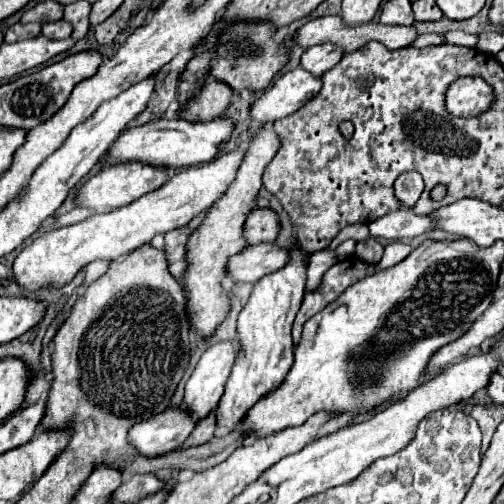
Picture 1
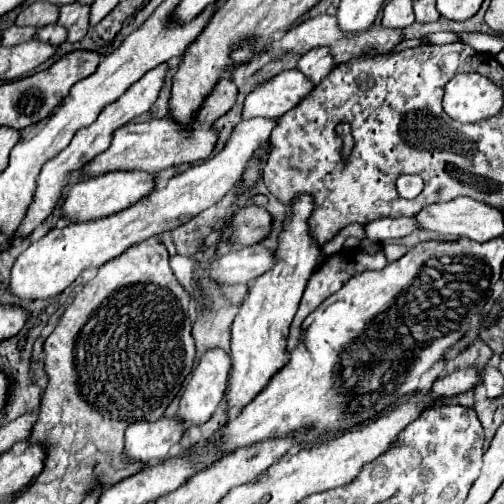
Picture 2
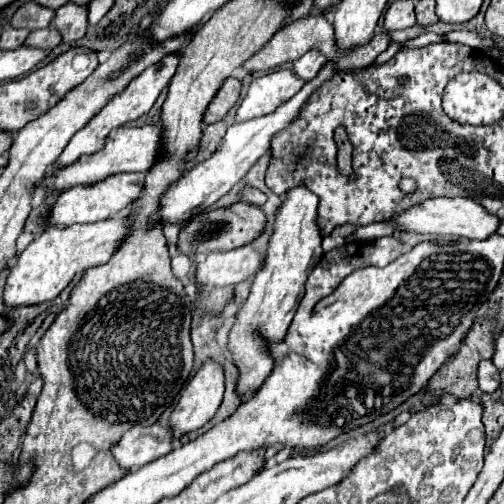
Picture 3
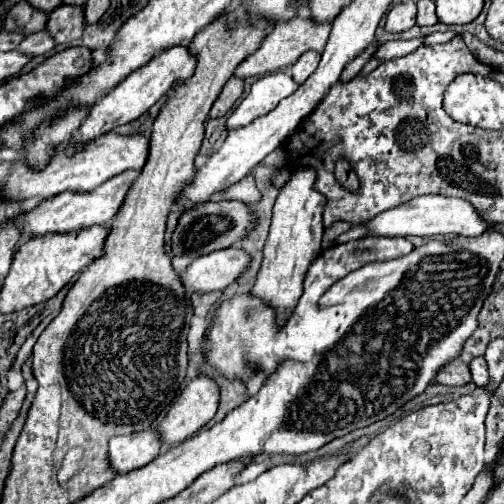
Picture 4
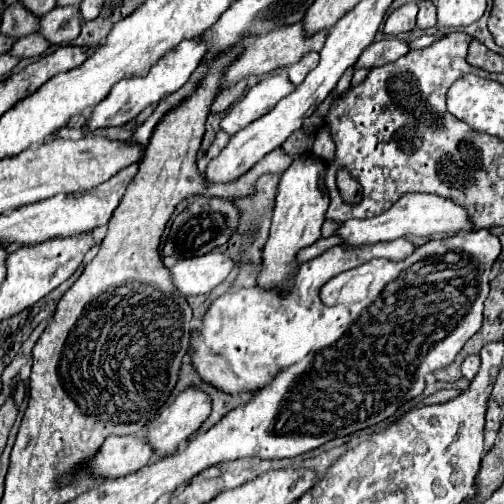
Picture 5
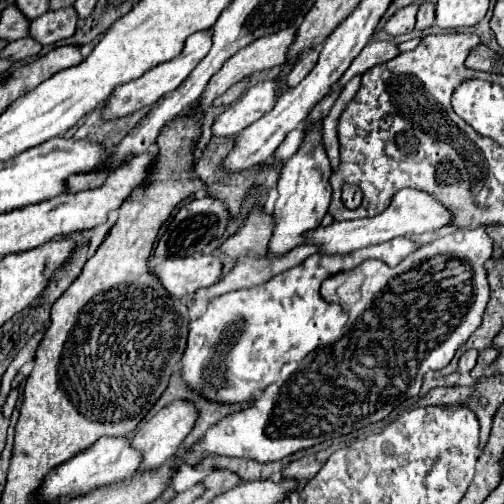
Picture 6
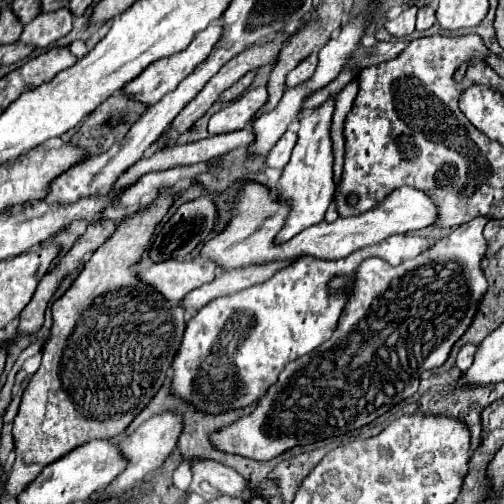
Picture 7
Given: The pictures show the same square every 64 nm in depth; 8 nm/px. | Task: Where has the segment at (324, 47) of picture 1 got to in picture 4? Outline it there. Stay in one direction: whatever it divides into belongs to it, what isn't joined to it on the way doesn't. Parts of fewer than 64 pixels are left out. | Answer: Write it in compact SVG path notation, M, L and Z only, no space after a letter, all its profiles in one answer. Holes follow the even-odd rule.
M310 50L310 52L306 52L292 68L290 68L290 72L292 72L292 78L298 82L298 84L304 84L306 82L306 78L318 68L318 62L320 62L320 54L318 52L314 52L314 50Z

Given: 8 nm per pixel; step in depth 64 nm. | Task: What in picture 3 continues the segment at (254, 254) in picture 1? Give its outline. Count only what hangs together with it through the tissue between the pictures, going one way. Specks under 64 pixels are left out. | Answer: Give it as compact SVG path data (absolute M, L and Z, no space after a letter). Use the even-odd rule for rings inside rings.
M242 246L228 252L210 252L208 258L198 264L196 280L208 288L234 286L254 276L262 264L264 258L252 246Z

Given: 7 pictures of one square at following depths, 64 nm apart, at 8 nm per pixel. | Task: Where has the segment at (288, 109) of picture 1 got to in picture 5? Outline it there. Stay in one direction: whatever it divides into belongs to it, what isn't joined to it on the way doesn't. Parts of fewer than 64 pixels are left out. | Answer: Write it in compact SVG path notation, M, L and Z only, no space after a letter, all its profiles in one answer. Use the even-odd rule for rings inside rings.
M272 74L270 78L260 80L244 94L244 98L240 102L236 102L226 112L226 116L220 124L222 130L228 134L236 134L250 122L254 122L254 120L262 118L266 112L270 112L278 104L278 100L288 96L290 92L294 92L294 88L296 86L292 86L292 82L282 74Z

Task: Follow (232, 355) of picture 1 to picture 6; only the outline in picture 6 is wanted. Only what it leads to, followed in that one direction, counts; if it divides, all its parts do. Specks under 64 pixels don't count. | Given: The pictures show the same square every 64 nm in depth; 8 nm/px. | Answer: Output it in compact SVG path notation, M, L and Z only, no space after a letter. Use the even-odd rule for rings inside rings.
M174 400L174 402L170 402L166 408L162 408L156 416L152 416L150 420L146 420L146 422L136 430L136 434L134 434L134 438L132 438L132 446L138 448L138 450L144 454L142 468L140 468L138 472L142 472L142 470L146 470L146 468L158 468L158 466L164 464L168 458L172 458L172 456L176 454L176 450L180 448L180 444L184 442L184 438L186 438L186 436L190 434L190 430L194 428L196 420L198 420L198 408L196 408L194 402L190 402L190 400Z

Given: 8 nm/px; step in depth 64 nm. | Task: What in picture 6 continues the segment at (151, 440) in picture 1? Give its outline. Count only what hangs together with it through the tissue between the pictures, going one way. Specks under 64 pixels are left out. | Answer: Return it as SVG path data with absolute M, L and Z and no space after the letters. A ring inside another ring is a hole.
M100 438L94 446L90 446L88 450L76 454L74 458L70 458L68 462L60 464L58 468L54 468L42 482L42 488L38 490L38 498L42 502L50 502L50 500L70 500L70 498L76 498L76 496L82 496L82 494L88 494L90 490L94 488L104 488L104 486L110 486L110 484L116 484L124 478L132 478L136 474L136 470L140 468L140 462L142 462L142 454L132 448L130 444L130 438Z

